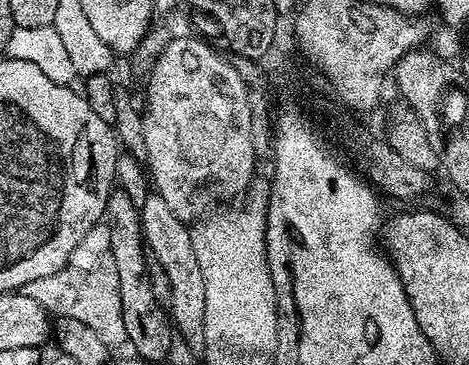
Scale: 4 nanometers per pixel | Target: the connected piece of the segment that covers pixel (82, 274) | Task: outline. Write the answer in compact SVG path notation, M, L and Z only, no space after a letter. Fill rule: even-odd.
M103 264L91 270L67 268L52 276L40 276L40 280L32 280L24 287L24 293L35 298L47 314L86 324L92 332L96 332L96 336L100 336L100 340L104 340L107 348L126 342L124 312L120 312L120 280L116 280L116 268L112 264Z

